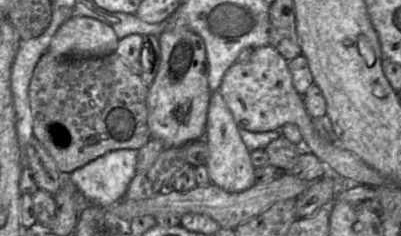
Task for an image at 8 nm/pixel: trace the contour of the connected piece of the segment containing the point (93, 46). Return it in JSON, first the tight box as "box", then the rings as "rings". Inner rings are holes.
{"box":[48,17,119,58],"rings":[[[74,17],[63,23],[48,51],[68,58],[102,57],[115,53],[119,38],[107,24],[91,17]]]}

